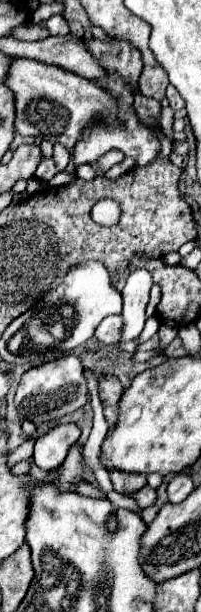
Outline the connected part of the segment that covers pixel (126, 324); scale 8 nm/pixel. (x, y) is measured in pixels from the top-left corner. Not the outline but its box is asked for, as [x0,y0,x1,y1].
[121,270,153,342]

